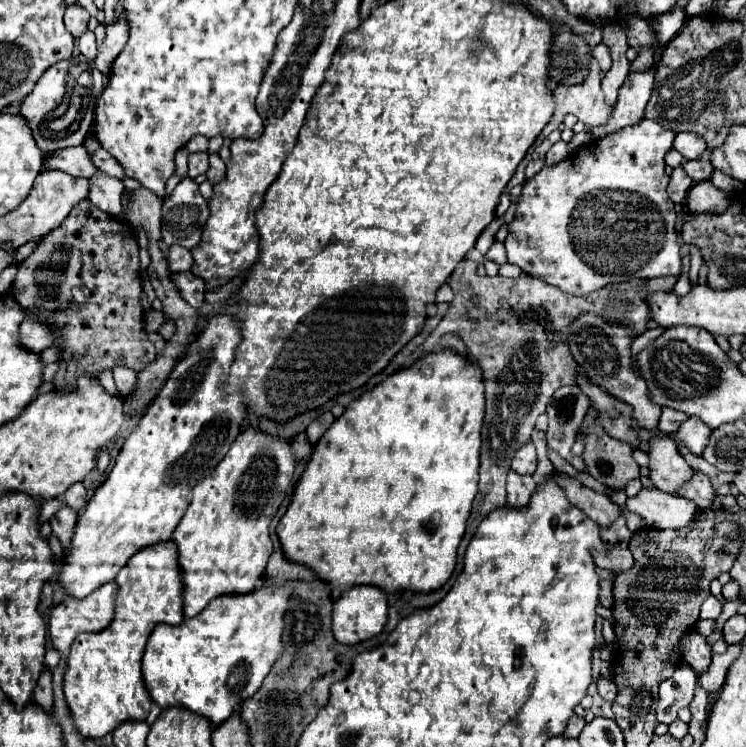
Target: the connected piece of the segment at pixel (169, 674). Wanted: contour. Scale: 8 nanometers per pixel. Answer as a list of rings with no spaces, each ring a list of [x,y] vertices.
[[[264,586],[252,594],[214,598],[198,616],[186,618],[180,626],[158,624],[150,634],[142,656],[142,676],[150,700],[160,708],[186,708],[210,720],[212,726],[222,724],[238,704],[248,700],[262,686],[262,680],[282,654],[282,616],[286,612],[288,598],[288,588]]]

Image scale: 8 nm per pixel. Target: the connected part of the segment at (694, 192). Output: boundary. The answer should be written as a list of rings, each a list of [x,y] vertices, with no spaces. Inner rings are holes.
[[[710,180],[698,182],[690,188],[686,196],[686,206],[690,212],[712,212],[720,214],[728,206],[728,196],[718,190]]]

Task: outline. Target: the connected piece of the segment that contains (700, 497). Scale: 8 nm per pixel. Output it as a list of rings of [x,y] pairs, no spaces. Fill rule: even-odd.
[[[694,470],[692,480],[688,480],[682,488],[678,488],[676,496],[692,500],[700,508],[710,508],[712,500],[714,500],[714,488],[712,488],[708,476],[704,476],[702,472]]]

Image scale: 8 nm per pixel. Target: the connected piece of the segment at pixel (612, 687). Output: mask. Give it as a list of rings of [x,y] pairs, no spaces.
[[[600,678],[598,682],[596,682],[596,686],[598,686],[598,694],[604,698],[604,700],[608,700],[608,702],[612,702],[614,698],[616,698],[616,684],[612,682],[612,680],[606,680],[606,678]]]

